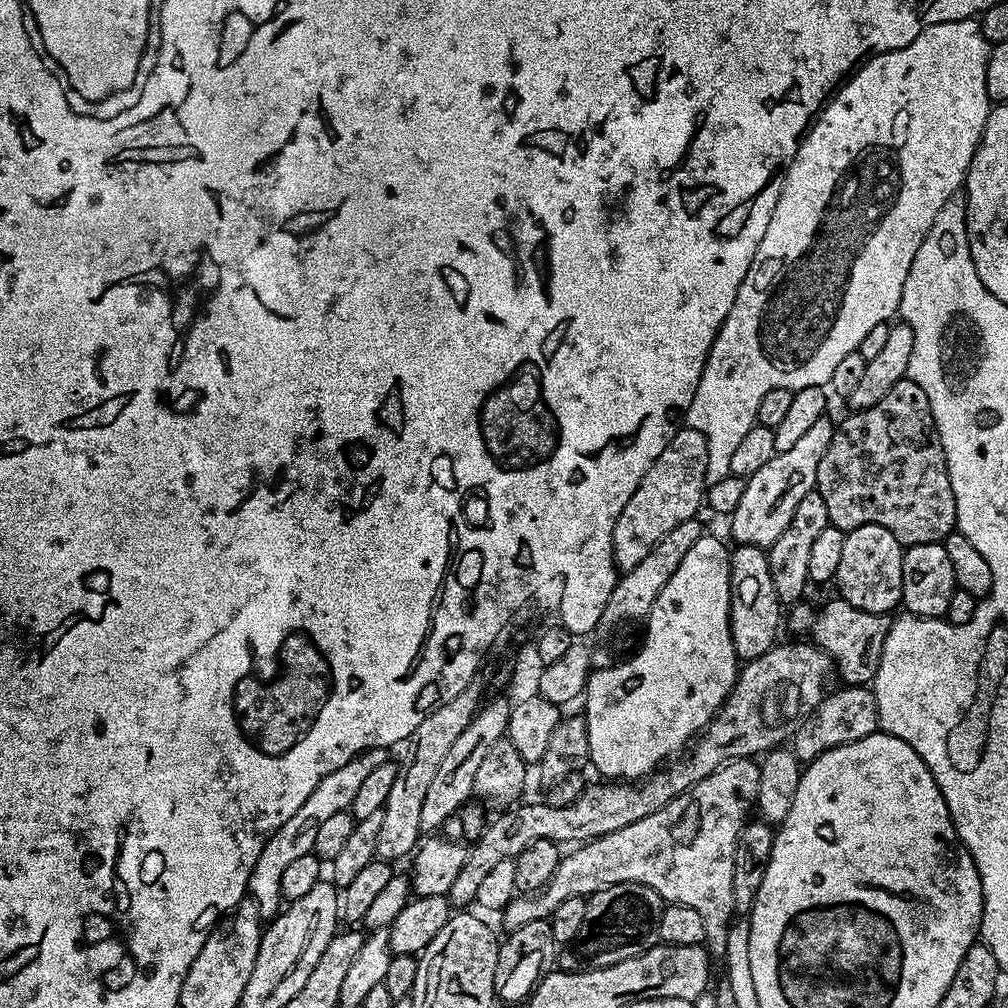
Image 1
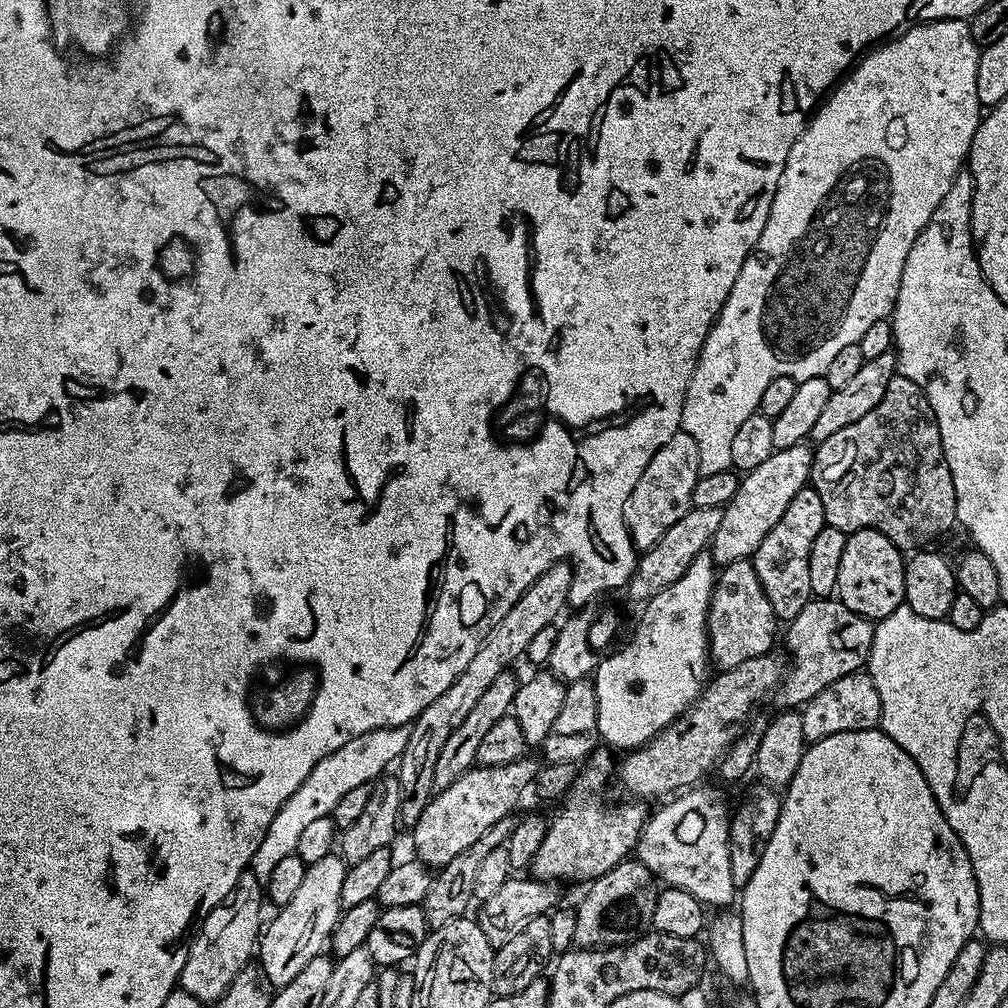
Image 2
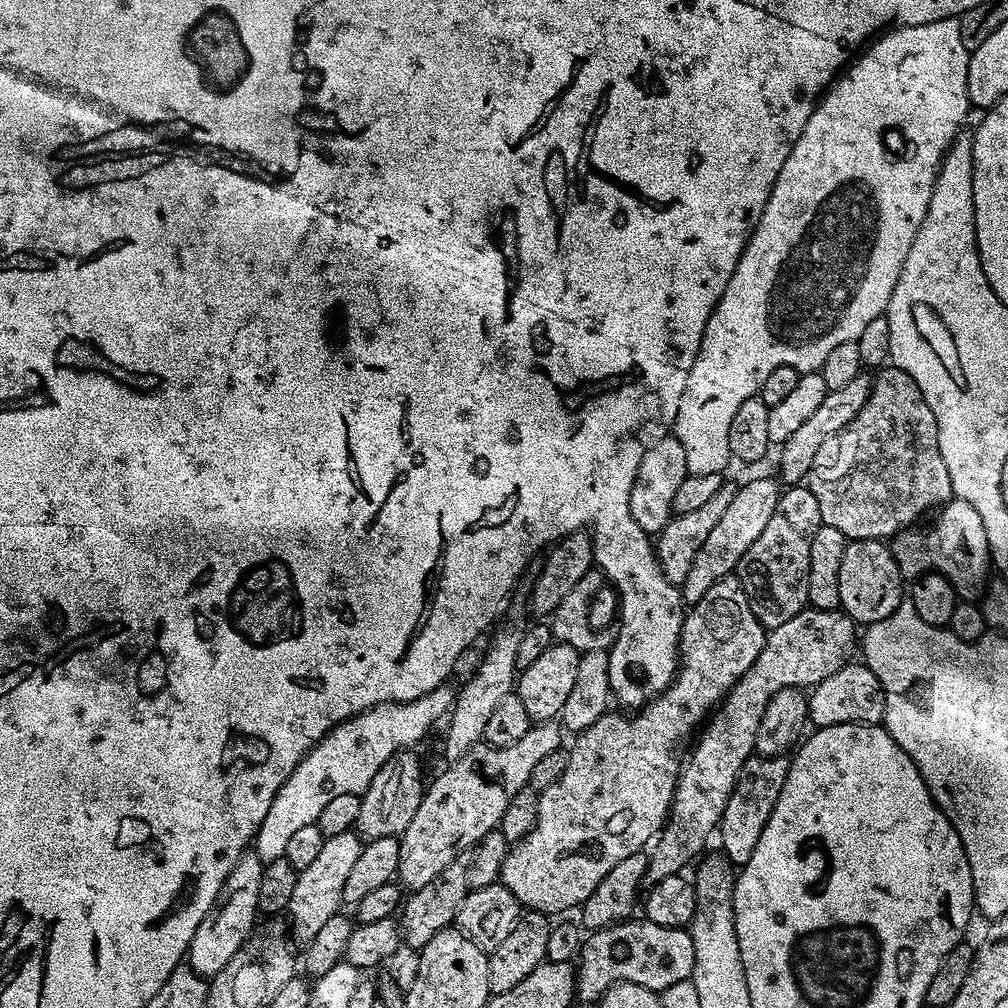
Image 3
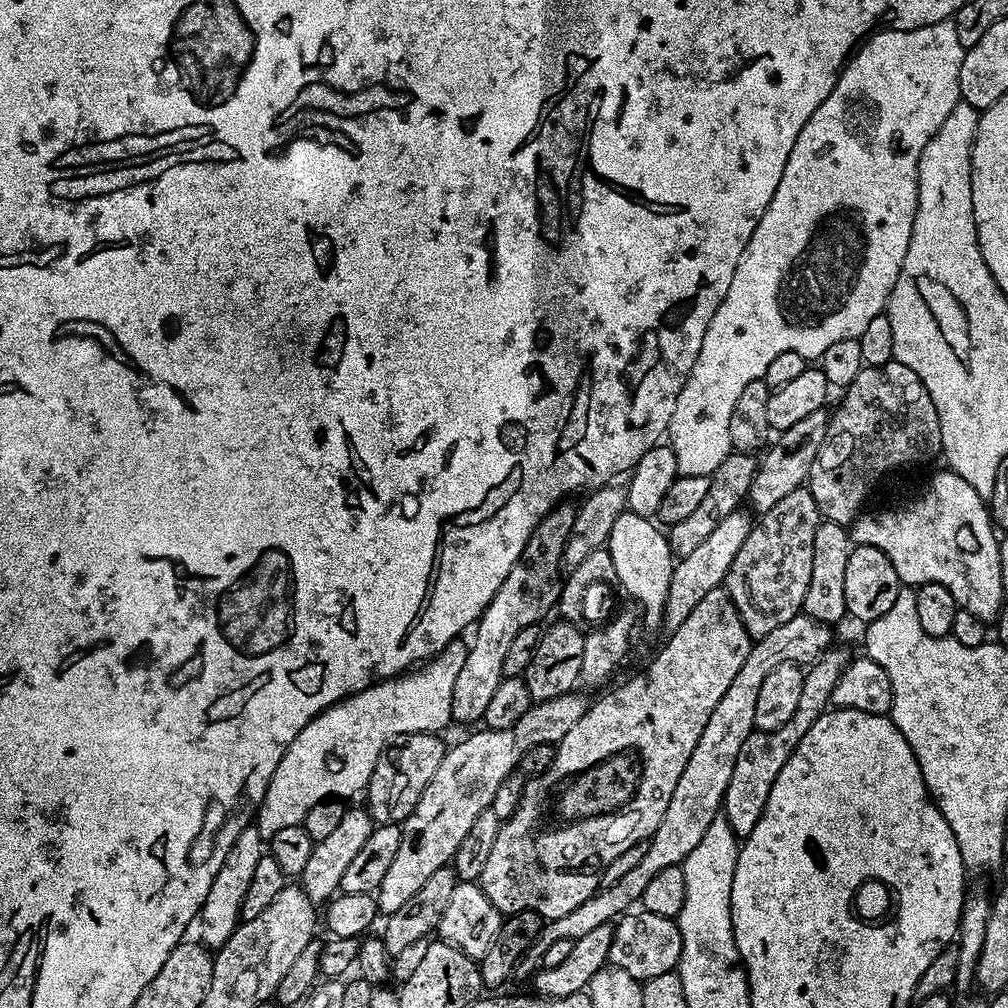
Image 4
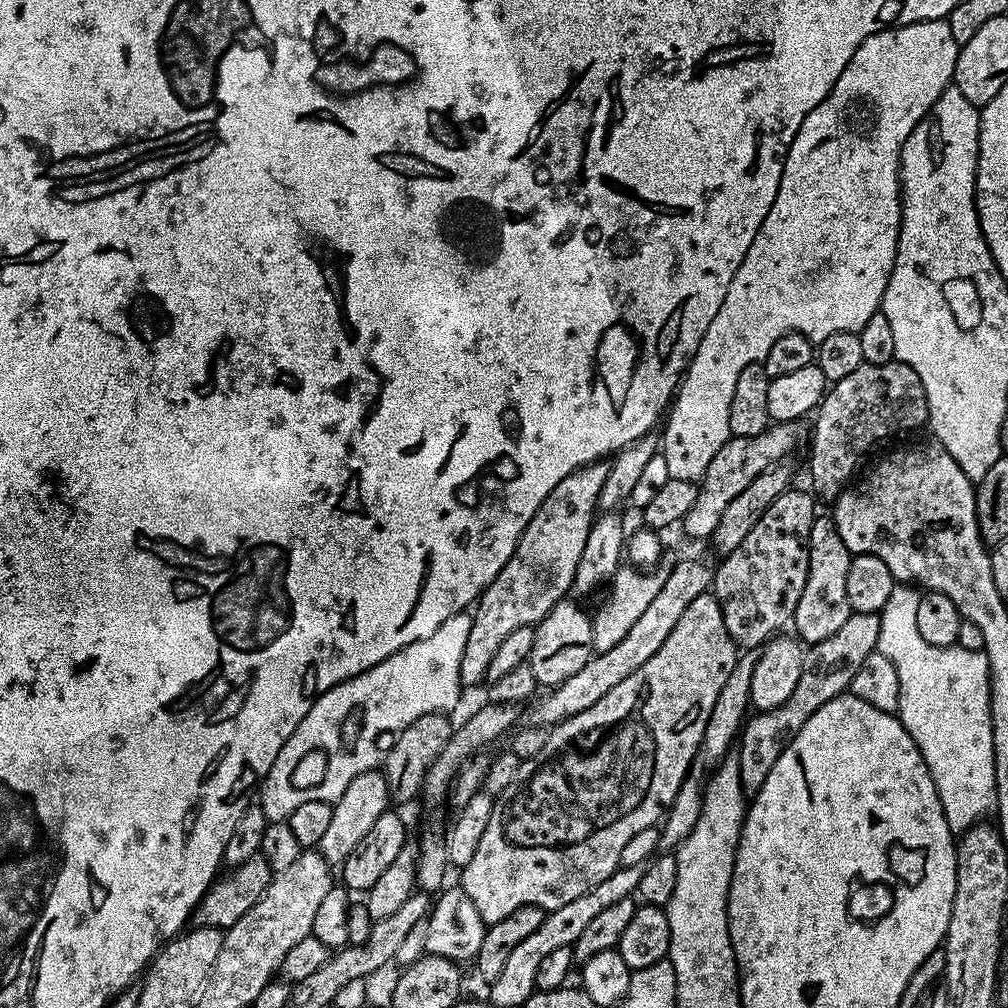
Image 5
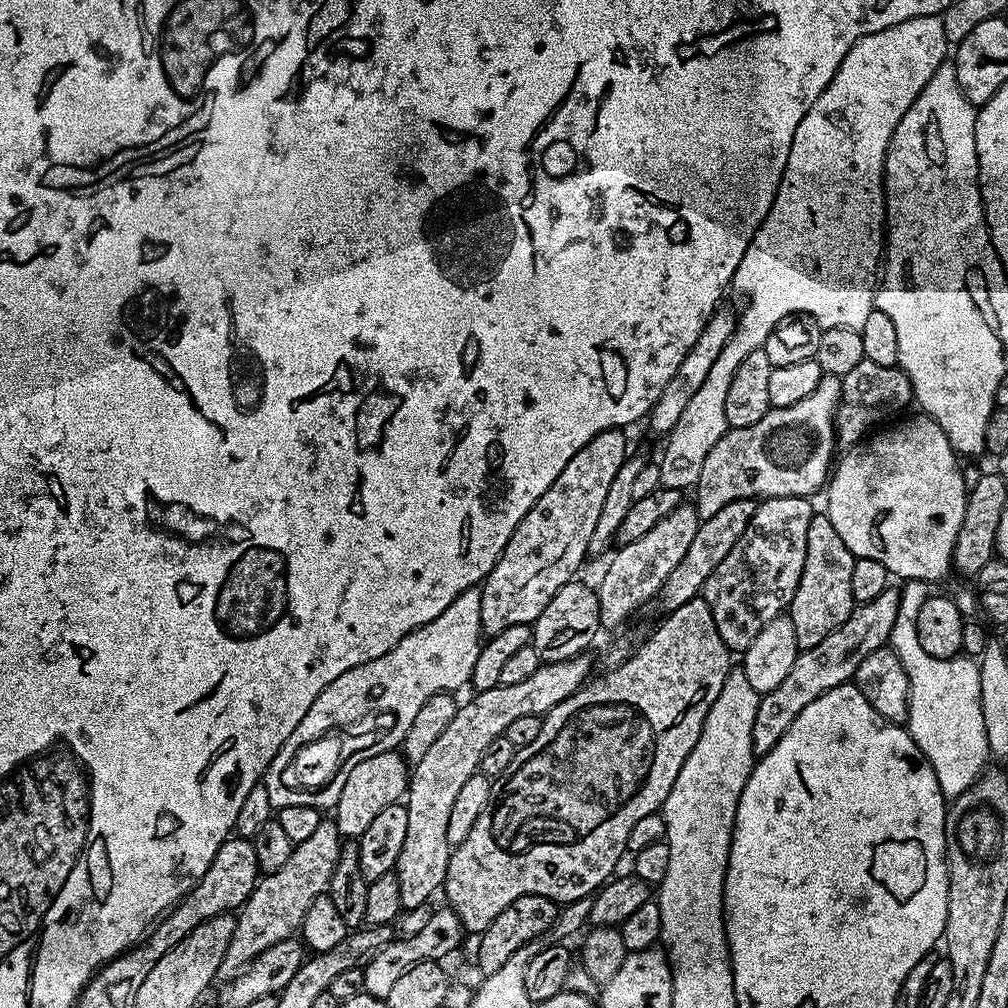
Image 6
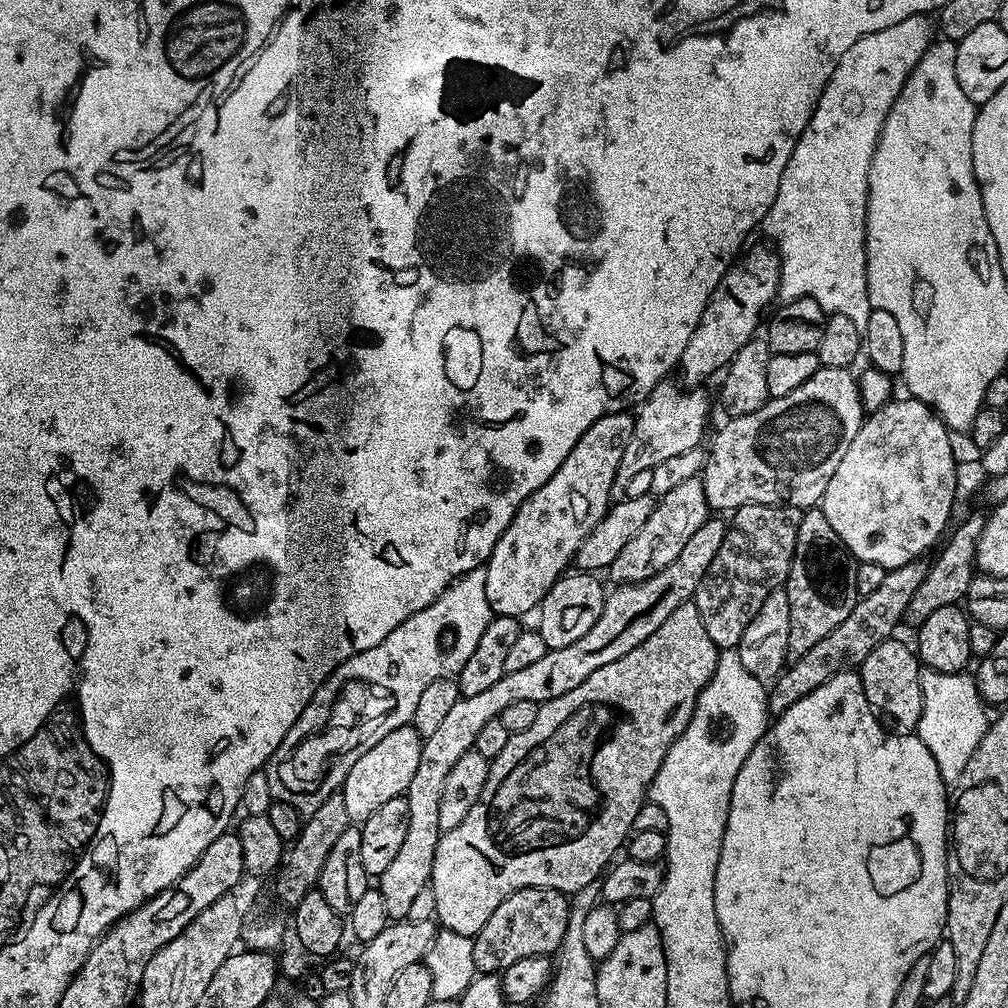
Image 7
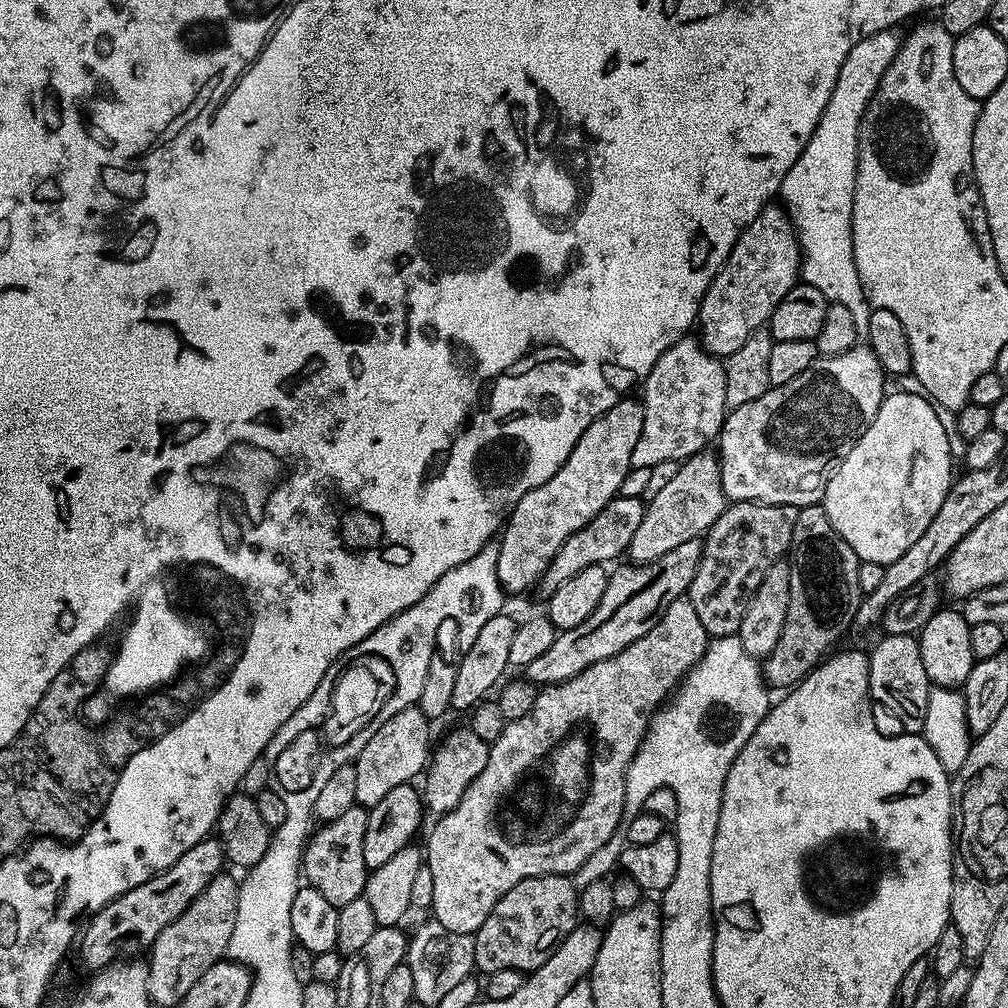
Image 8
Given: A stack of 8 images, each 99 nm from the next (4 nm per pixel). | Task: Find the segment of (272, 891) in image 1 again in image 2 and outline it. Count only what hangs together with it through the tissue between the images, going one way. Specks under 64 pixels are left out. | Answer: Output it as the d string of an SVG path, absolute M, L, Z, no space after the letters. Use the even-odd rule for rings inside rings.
M407 727L379 728L373 732L348 737L348 741L339 750L322 758L318 766L310 770L306 782L302 782L302 786L298 786L298 790L290 794L282 810L274 814L274 822L270 822L270 830L266 830L266 838L262 838L262 846L258 846L258 850L252 856L250 870L253 874L261 882L267 882L270 878L270 870L274 870L274 866L278 866L282 858L295 853L298 838L308 823L323 816L331 816L334 806L338 806L338 801L349 790L354 790L363 784L372 784L377 778L383 777L386 772L384 767L387 764L395 765L399 761L406 750L407 741Z

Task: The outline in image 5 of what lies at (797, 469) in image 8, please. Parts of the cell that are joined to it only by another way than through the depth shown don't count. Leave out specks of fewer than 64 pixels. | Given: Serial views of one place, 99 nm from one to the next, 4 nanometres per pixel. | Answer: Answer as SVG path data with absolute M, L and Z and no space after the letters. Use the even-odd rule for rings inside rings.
M773 423L765 432L757 436L732 436L714 454L714 462L706 466L706 474L698 481L698 498L694 502L694 510L686 513L682 529L692 540L707 541L714 534L718 521L722 519L722 510L758 478L758 474L767 472L775 464L781 463L792 452L792 447L800 440L800 432L795 423Z

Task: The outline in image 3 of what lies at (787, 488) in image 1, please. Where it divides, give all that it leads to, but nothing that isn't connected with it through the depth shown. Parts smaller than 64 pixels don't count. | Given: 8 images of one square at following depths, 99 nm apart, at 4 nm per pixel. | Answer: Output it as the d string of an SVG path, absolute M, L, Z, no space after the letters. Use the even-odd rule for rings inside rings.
M775 479L773 480L752 480L749 484L741 483L737 487L730 506L726 506L722 519L706 537L706 542L702 542L702 550L694 558L694 566L690 566L690 574L686 574L682 585L685 605L694 605L702 598L706 598L706 590L710 590L710 586L737 571L742 554L746 554L746 550L754 546L758 534L762 534L766 522L770 522L770 516L774 514L780 501L782 488Z

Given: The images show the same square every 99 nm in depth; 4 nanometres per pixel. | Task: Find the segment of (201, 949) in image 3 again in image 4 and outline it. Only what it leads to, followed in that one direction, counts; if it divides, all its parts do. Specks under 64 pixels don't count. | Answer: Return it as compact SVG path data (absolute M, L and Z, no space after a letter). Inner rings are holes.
M249 826L234 838L234 846L230 846L230 854L226 854L226 862L222 862L222 870L214 878L210 886L210 894L206 894L206 902L200 907L198 928L200 924L199 939L209 949L219 950L234 934L236 925L241 923L240 911L246 898L246 890L250 890L250 881L254 879L254 870L258 862L266 854L266 838L255 826Z

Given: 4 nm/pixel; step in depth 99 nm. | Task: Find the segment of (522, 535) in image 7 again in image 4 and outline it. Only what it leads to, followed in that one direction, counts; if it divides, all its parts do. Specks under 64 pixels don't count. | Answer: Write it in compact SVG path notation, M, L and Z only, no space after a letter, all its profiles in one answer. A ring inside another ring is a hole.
M561 502L552 508L538 522L534 534L530 534L530 542L522 550L518 562L510 566L510 574L506 574L502 586L498 586L498 594L490 598L490 606L480 615L471 633L472 640L468 644L466 662L462 662L462 671L454 678L454 698L452 699L452 718L458 725L483 721L486 706L498 690L502 674L502 662L506 662L506 654L510 651L510 642L514 642L514 634L531 624L540 624L548 611L557 607L564 568L564 551L566 538L570 538L570 526L574 526L577 505L572 502Z

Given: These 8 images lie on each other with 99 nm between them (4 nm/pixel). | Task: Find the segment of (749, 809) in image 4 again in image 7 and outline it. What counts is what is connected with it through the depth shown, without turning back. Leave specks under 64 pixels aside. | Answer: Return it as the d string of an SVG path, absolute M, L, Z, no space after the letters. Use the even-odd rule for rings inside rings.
M921 558L906 562L906 566L887 569L882 578L882 586L878 586L874 594L859 597L846 620L837 629L811 646L802 658L789 663L784 671L775 677L771 685L773 688L767 689L769 713L773 717L782 715L786 710L790 710L790 706L794 706L794 702L818 690L818 686L825 684L831 676L845 671L846 665L859 666L868 657L870 650L878 647L883 640L889 639L895 633L892 631L899 626L900 620L902 624L907 617L910 602L914 594L918 594L918 586L922 586L922 578L926 578L928 566L929 561Z

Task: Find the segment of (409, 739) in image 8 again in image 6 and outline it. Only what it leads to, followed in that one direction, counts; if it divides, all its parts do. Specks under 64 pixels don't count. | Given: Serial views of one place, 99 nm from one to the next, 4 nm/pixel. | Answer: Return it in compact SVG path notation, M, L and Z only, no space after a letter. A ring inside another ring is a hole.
M396 750L379 752L358 762L358 766L346 774L346 786L342 786L342 794L338 794L338 802L334 805L334 823L341 837L359 838L381 810L397 803L407 793L409 775L408 761Z

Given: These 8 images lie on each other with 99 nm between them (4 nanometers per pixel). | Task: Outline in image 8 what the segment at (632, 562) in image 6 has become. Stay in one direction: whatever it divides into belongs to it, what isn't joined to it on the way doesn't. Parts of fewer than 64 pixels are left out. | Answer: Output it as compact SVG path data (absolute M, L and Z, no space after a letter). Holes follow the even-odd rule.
M703 450L688 457L680 464L678 474L674 474L674 478L647 501L642 526L638 526L627 551L633 561L648 564L682 546L682 542L703 537L710 525L724 513L726 497L722 490L720 461L709 452Z

